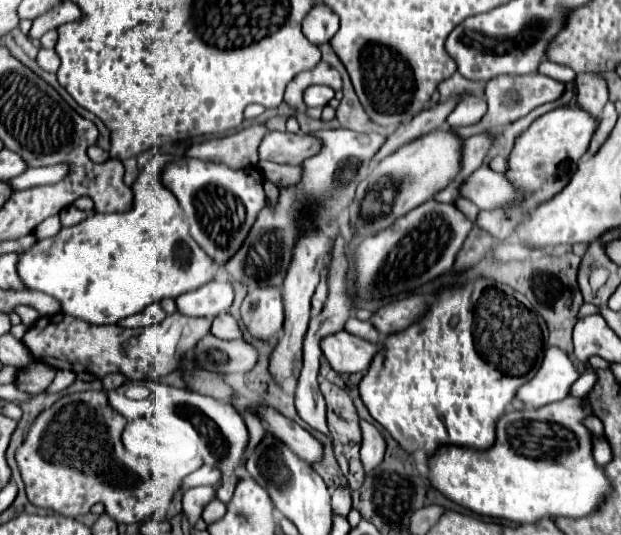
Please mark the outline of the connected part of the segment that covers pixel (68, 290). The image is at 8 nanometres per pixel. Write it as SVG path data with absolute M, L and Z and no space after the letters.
M155 155L149 165L139 173L133 189L133 207L125 213L95 213L73 227L63 227L55 237L41 239L31 249L31 259L21 259L17 271L23 283L33 289L59 299L63 313L83 319L93 325L113 325L121 319L135 315L161 299L175 299L193 291L213 279L219 265L197 247L189 235L189 227L173 193L161 183L161 167L171 161L171 155Z

